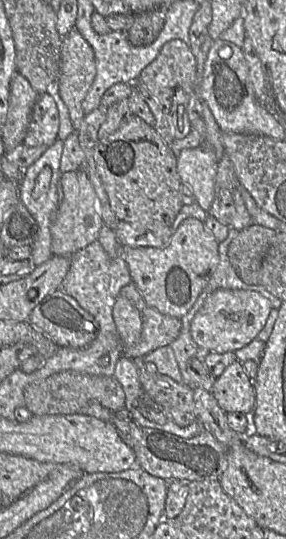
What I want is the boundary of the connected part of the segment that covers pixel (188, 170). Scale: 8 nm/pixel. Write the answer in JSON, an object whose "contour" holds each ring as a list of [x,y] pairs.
{"contour":[[[210,145],[186,148],[177,155],[177,172],[182,184],[188,185],[195,202],[208,211],[214,197],[218,158]]]}

